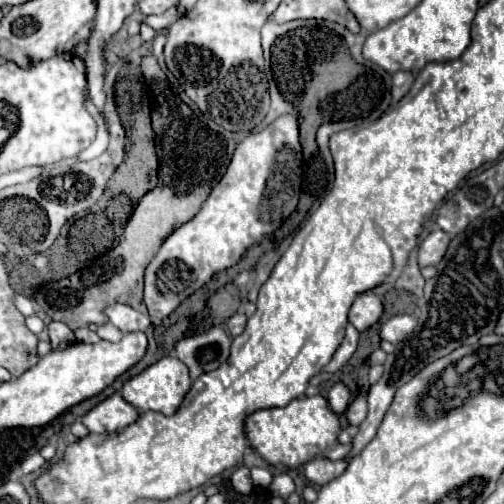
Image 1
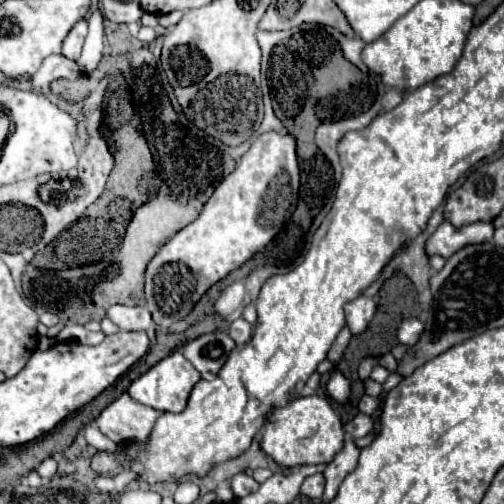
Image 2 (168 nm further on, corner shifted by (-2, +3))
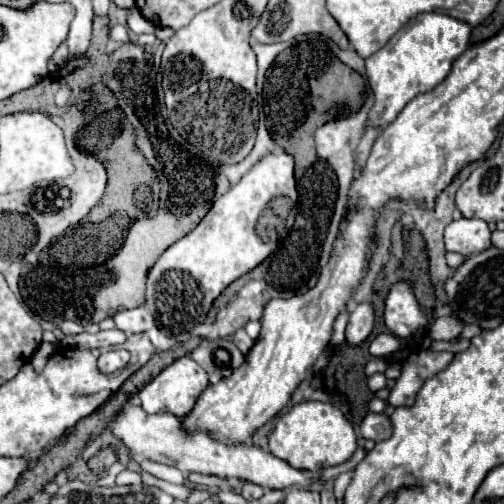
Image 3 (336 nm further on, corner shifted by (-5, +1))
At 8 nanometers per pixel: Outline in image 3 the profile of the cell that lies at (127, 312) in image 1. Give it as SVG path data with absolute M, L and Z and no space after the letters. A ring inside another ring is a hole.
M134 307L134 309L124 309L114 315L116 327L124 331L126 335L130 333L142 333L154 327L154 315L148 313L144 307Z

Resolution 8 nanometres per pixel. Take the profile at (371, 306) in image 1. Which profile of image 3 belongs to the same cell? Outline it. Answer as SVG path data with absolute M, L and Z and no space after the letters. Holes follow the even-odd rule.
M358 303L350 311L348 327L346 327L346 341L350 345L360 345L372 333L374 327L374 309L370 303Z

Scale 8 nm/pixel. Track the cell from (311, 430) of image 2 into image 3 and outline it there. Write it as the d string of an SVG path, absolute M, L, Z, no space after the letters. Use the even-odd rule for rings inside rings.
M302 401L278 417L268 445L274 457L286 461L294 469L320 471L322 467L340 465L352 457L356 451L356 433L352 423L336 405L322 401Z

